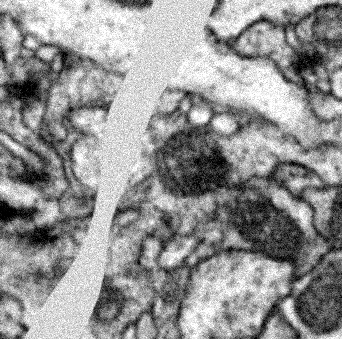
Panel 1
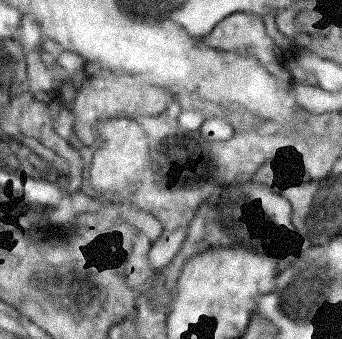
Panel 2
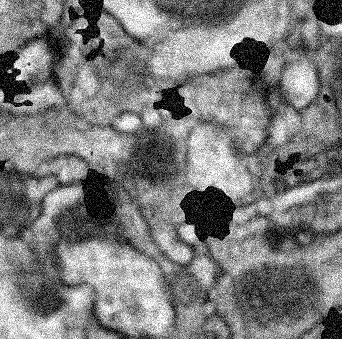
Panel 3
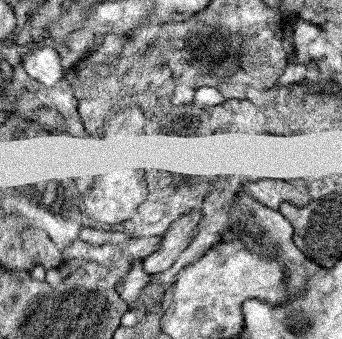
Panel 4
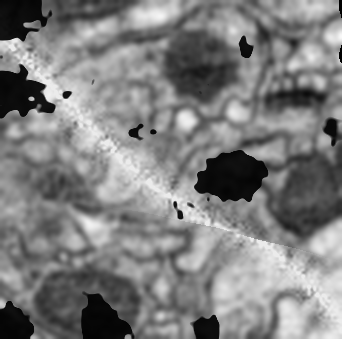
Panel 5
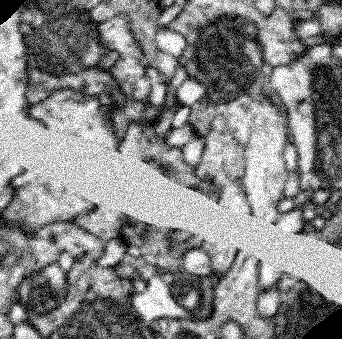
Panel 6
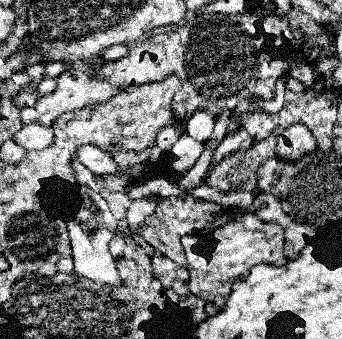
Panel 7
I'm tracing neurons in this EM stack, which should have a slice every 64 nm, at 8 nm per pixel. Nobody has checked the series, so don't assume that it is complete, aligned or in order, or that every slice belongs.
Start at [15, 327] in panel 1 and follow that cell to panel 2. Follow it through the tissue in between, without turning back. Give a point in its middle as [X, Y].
[10, 324]

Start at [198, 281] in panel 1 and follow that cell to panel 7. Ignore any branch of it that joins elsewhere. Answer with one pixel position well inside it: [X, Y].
[221, 257]

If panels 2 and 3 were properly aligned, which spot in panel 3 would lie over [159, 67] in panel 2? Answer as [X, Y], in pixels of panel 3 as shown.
[180, 67]

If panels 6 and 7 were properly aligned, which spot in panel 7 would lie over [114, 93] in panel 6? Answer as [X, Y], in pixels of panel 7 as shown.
[240, 199]

